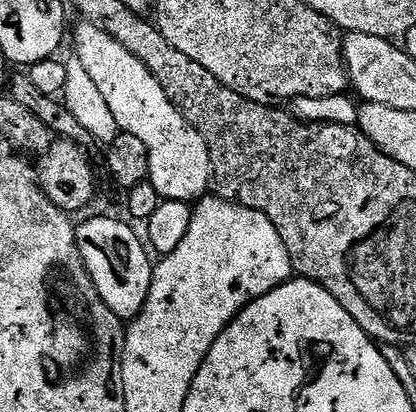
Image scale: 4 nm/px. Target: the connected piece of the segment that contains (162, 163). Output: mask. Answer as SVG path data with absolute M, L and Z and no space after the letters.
M82 22L79 25L74 32L73 51L80 61L84 62L84 67L88 70L92 81L96 82L97 89L104 94L104 99L108 102L108 107L112 110L112 115L116 118L121 131L136 134L136 138L140 138L140 142L148 146L150 184L155 187L162 200L197 202L203 199L210 188L210 155L202 135L184 119L182 111L172 103L168 94L164 94L164 86L156 82L152 70L148 70L148 66L140 62L140 58L136 58L132 50L124 50L124 46L120 46L120 42L112 38L112 34L100 30L95 24Z

